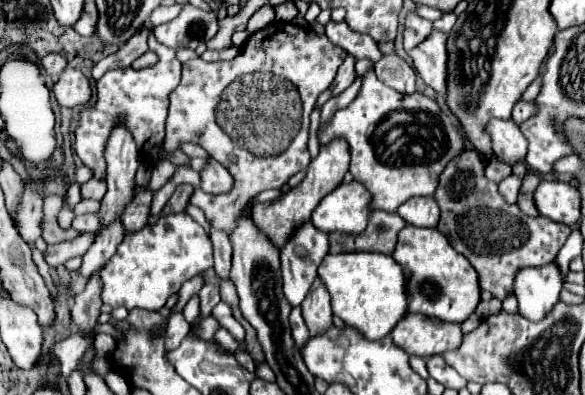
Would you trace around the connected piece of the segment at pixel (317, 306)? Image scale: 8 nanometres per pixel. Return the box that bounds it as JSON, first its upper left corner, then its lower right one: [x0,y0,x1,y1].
[302,277,332,335]

